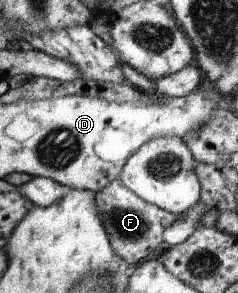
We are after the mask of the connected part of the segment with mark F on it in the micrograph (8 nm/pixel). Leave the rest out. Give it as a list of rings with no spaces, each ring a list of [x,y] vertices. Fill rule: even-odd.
[[[121,179],[114,180],[102,191],[96,192],[98,209],[104,219],[106,231],[116,253],[132,267],[140,261],[144,261],[161,247],[165,241],[166,229],[172,227],[180,214],[170,213],[157,205],[142,199],[137,193],[128,189]]]

